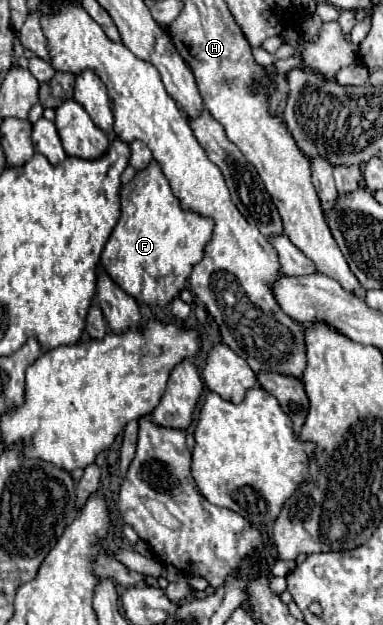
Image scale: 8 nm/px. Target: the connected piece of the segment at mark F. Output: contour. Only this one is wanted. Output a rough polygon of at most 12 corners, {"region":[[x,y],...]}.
{"region":[[157,160],[121,188],[101,266],[165,306],[213,220],[181,208]]}

